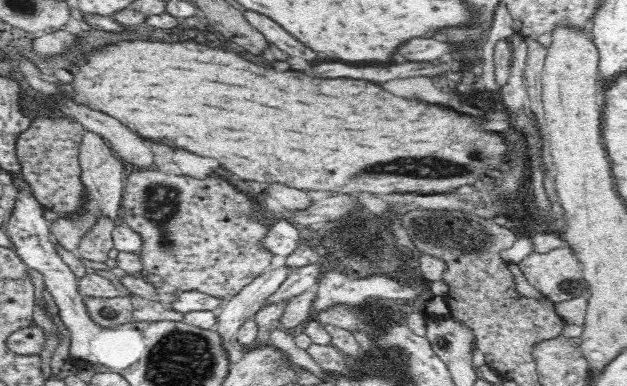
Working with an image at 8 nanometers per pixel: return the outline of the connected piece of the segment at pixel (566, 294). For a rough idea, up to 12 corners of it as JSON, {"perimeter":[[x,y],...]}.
{"perimeter":[[569,246],[532,252],[518,266],[547,299],[589,296]]}

